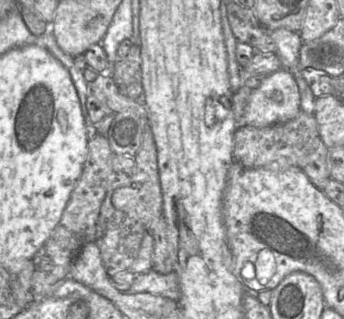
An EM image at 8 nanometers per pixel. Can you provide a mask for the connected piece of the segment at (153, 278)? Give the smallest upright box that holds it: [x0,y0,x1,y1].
[124,270,180,301]

